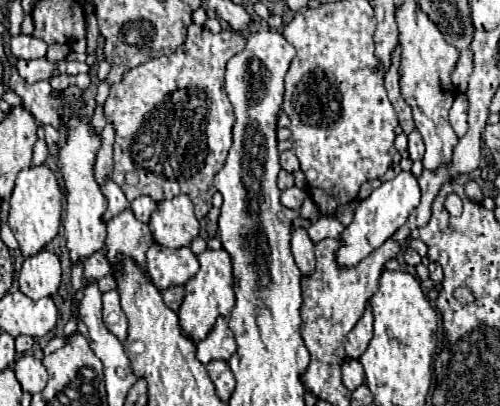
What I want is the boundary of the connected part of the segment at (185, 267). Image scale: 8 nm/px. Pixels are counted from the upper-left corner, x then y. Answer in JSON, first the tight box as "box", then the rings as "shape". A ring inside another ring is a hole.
{"box":[147,244,199,290],"shape":[[[153,244],[147,250],[147,276],[159,290],[185,284],[199,270],[197,256],[189,248],[163,248]]]}

